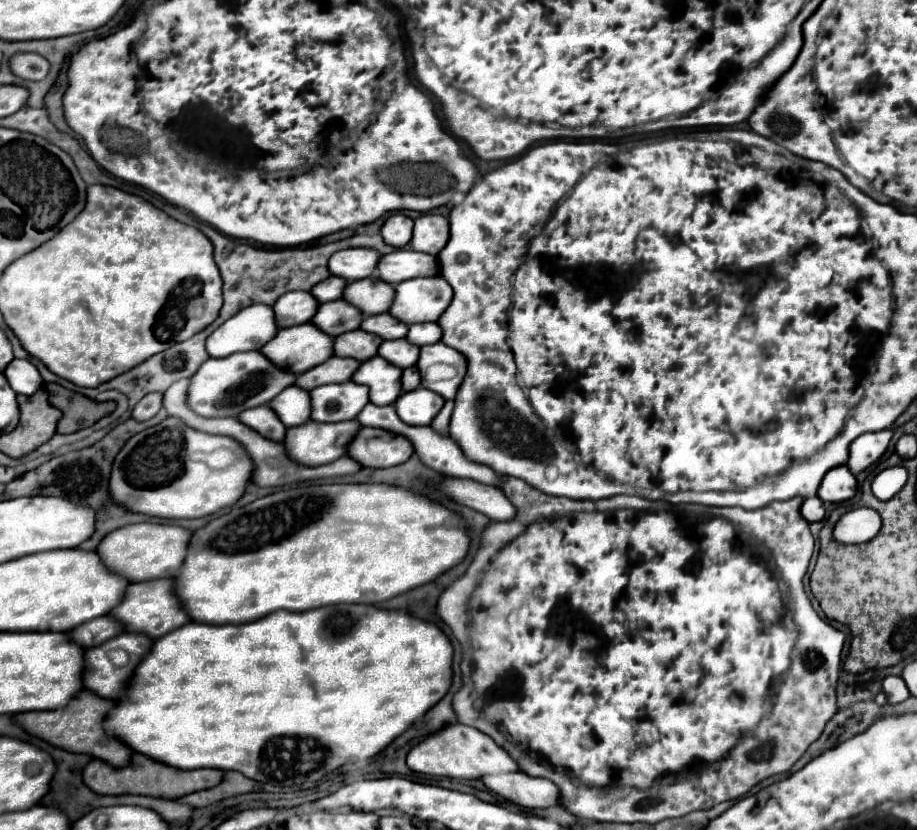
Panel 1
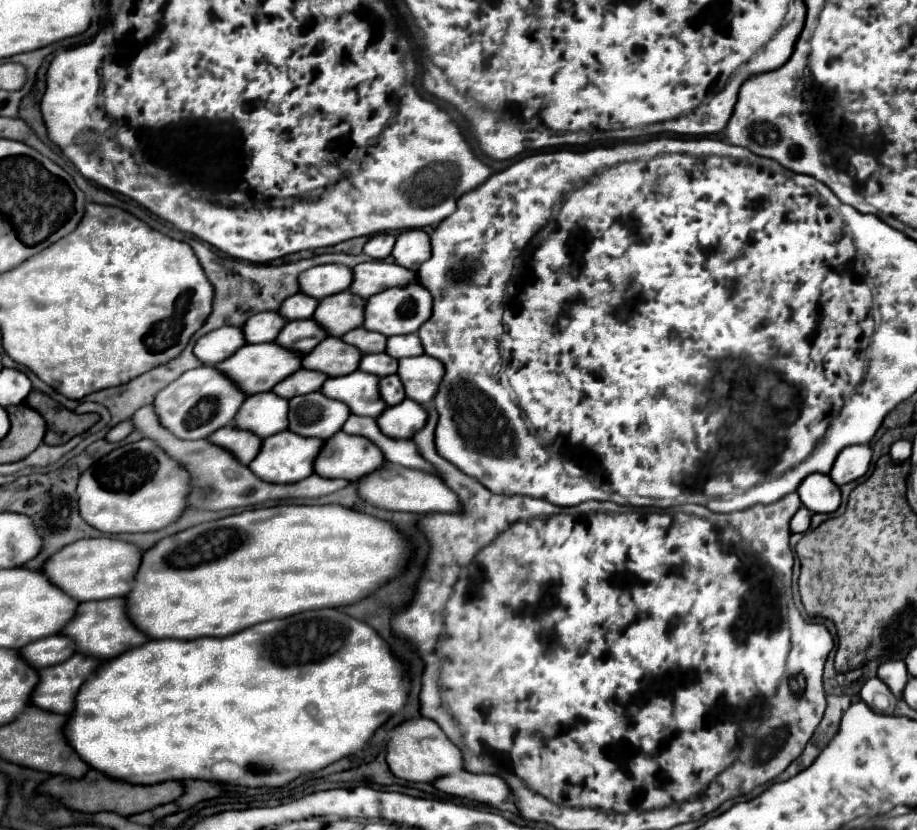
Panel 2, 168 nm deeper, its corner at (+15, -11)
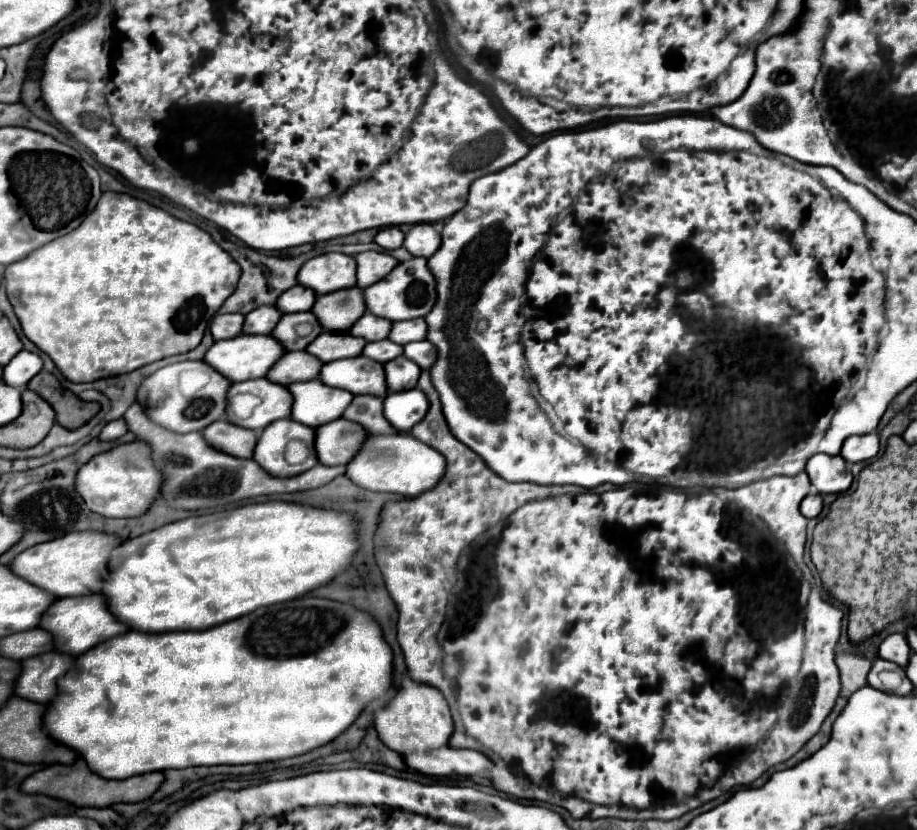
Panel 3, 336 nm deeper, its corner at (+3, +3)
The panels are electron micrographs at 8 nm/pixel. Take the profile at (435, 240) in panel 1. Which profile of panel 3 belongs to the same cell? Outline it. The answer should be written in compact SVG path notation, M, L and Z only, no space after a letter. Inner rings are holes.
M415 224L405 236L405 248L413 256L429 258L441 246L441 236L433 224Z

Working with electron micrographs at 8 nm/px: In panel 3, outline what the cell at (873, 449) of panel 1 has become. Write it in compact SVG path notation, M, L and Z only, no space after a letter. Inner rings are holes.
M871 432L871 434L865 434L865 436L849 436L843 442L841 456L845 458L845 462L855 464L855 462L875 458L877 452L879 452L879 436L875 432Z

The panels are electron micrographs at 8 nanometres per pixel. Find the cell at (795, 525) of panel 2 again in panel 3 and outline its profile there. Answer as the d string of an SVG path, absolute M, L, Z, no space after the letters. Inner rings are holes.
M809 494L809 496L801 502L801 514L803 514L805 518L815 518L815 516L819 516L821 508L823 508L823 498L821 498L821 494Z

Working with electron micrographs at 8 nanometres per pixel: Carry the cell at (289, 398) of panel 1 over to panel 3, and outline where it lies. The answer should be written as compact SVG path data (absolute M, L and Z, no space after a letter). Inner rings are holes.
M257 378L257 380L247 380L247 382L239 382L239 384L233 384L231 386L231 394L241 394L241 392L249 392L249 394L259 396L261 398L261 404L253 410L253 414L247 420L237 418L229 410L227 412L229 422L233 422L237 426L243 426L243 428L251 428L255 432L261 432L271 422L291 416L293 394L289 392L287 386L273 384L267 378Z

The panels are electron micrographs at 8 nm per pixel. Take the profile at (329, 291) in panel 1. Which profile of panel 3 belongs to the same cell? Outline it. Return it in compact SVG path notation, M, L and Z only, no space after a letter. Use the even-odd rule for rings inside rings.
M301 284L289 288L285 294L281 294L281 298L277 300L277 308L285 314L289 312L305 312L305 310L311 310L313 304L315 304L315 290L311 288L305 288Z

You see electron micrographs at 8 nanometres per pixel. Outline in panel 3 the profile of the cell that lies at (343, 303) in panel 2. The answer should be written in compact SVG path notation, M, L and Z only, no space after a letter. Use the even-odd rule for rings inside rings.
M351 286L317 296L313 314L317 314L323 330L347 332L353 322L365 314L363 290L359 286Z

